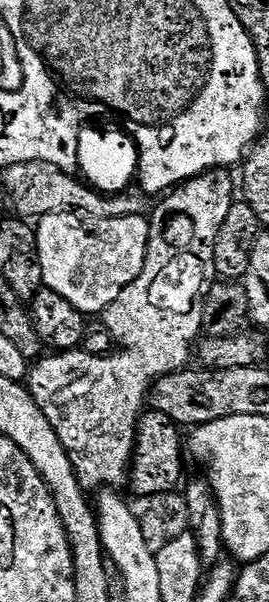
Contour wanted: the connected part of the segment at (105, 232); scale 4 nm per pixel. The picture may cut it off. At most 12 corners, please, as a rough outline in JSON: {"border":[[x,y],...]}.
{"border":[[143,215],[36,221],[44,287],[105,308],[143,270]]}

